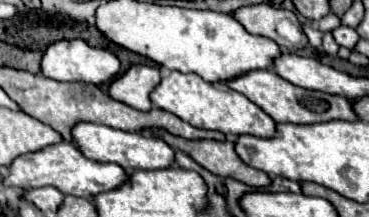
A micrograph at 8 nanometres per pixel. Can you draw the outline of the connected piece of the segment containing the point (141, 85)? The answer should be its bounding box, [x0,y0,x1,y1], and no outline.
[109,64,161,110]

